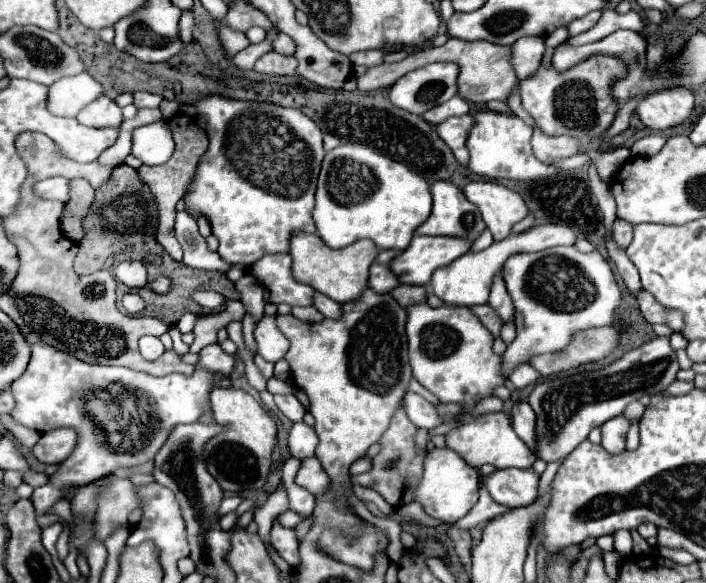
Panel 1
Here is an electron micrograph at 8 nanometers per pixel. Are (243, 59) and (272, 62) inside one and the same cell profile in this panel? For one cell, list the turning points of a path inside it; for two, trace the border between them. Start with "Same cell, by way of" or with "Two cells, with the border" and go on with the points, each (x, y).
Two cells, with the border (253, 69), (255, 63), (258, 61), (258, 58), (261, 58), (264, 54), (267, 54), (269, 51), (272, 51), (273, 49)

